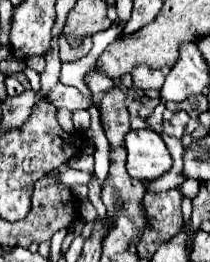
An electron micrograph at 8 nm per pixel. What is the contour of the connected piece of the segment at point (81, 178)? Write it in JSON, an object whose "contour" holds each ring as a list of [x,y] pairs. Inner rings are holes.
{"contour":[[[66,169],[60,173],[60,179],[62,179],[62,185],[88,185],[90,181],[90,173],[84,173],[84,171],[76,171],[76,169]]]}

